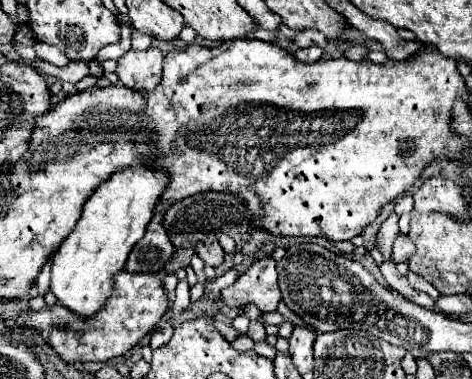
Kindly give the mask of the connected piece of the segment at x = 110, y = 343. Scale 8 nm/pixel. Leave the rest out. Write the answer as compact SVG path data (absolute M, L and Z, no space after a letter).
M121 270L121 274L115 276L113 294L107 306L89 320L81 320L73 312L65 310L61 304L55 304L39 312L35 310L25 312L17 322L19 326L33 328L35 332L39 332L65 362L87 362L87 360L107 362L115 356L123 356L143 336L153 332L153 328L157 326L159 318L167 312L167 308L169 308L169 298L163 288L163 278L159 274Z

